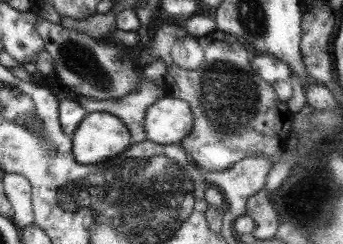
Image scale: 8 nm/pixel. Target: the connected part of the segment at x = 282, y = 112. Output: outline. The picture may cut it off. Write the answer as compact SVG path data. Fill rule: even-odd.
M172 21L161 24L156 32L150 36L151 52L149 52L149 56L151 58L139 56L139 60L154 60L154 58L161 57L165 66L162 85L164 96L183 100L188 104L194 118L193 127L191 133L185 136L185 139L181 139L179 145L182 146L189 160L193 160L193 164L197 168L209 172L221 172L245 157L262 156L273 163L282 162L289 133L292 132L290 127L292 113L288 111L285 103L277 99L272 86L267 85L251 69L250 61L254 54L236 36L213 30L195 38L203 51L201 64L195 70L181 69L171 62L170 50L176 38L187 35L189 34L185 32L182 26Z

